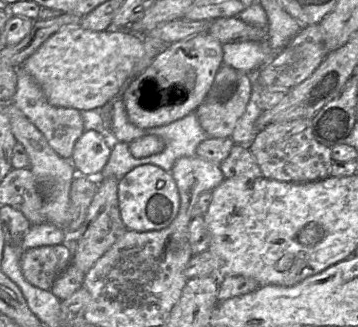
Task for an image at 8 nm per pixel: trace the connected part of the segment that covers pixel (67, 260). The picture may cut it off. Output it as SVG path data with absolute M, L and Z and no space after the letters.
M68 243L31 248L20 260L24 278L33 286L50 290L56 278L71 264L72 249Z

